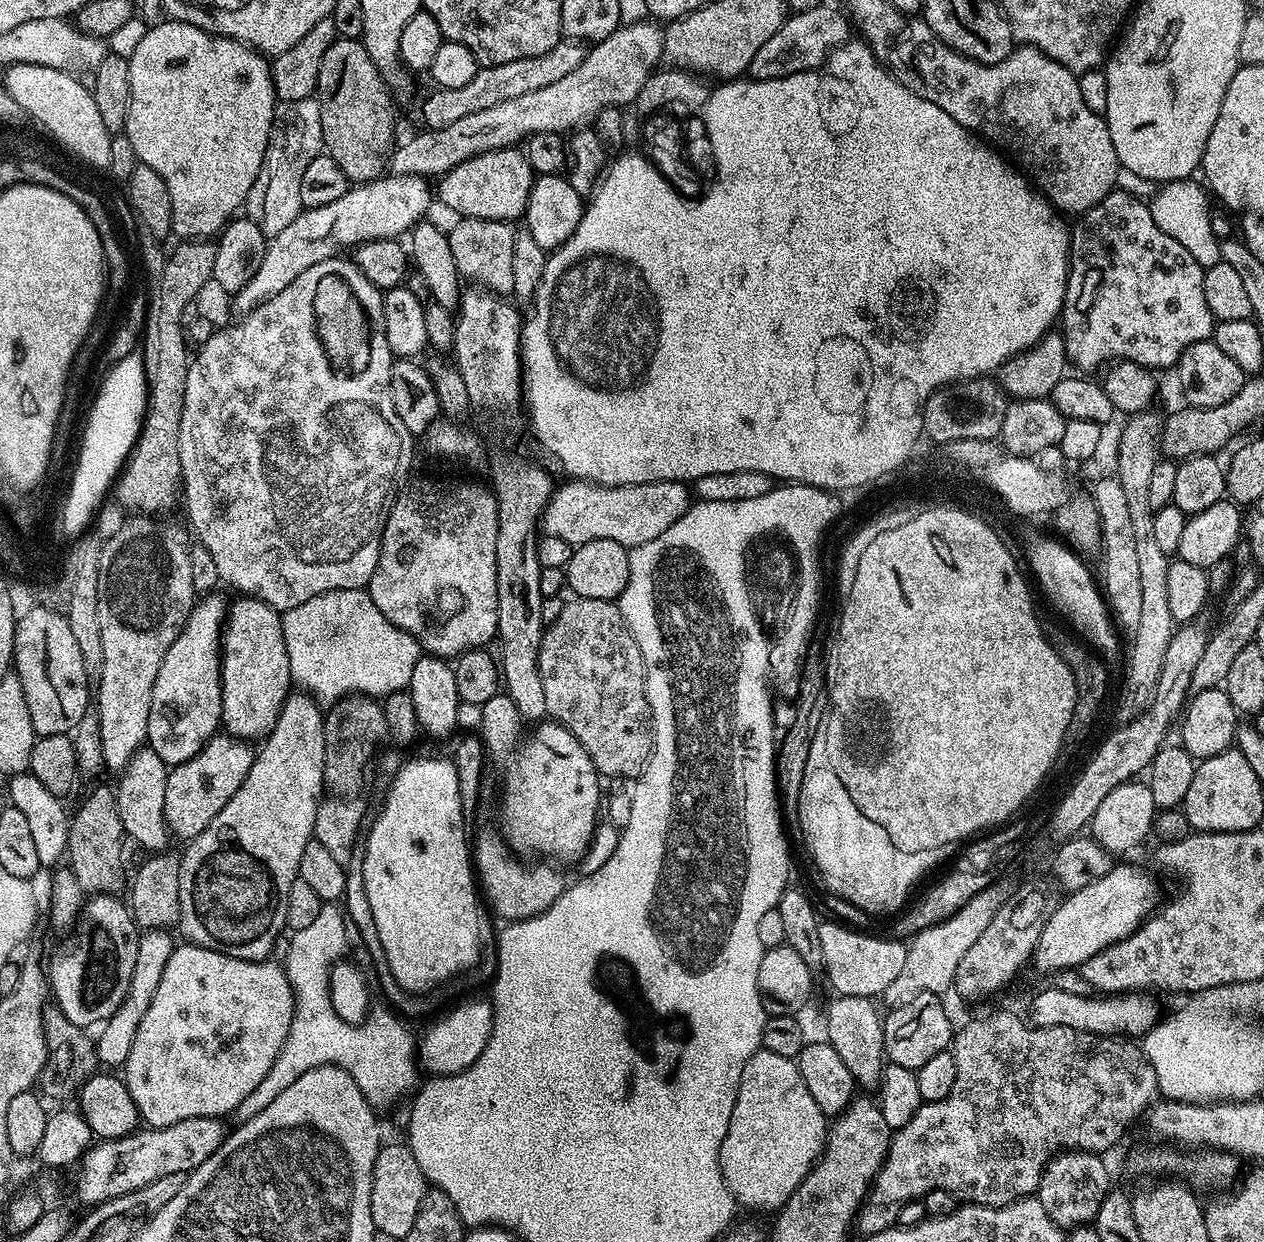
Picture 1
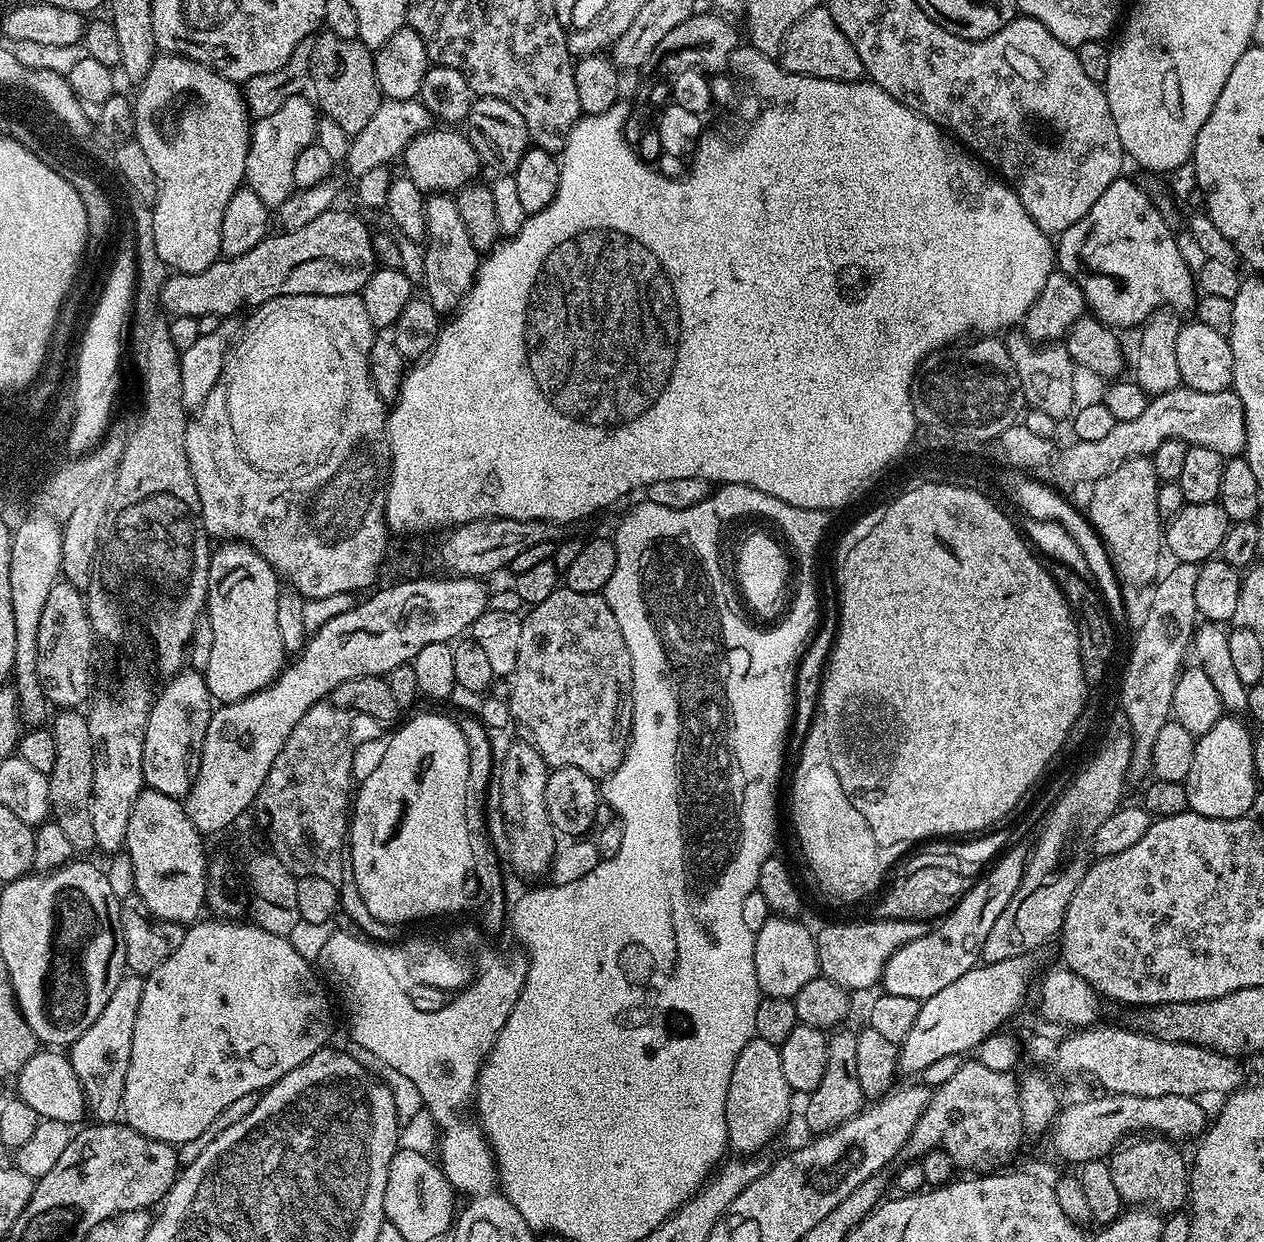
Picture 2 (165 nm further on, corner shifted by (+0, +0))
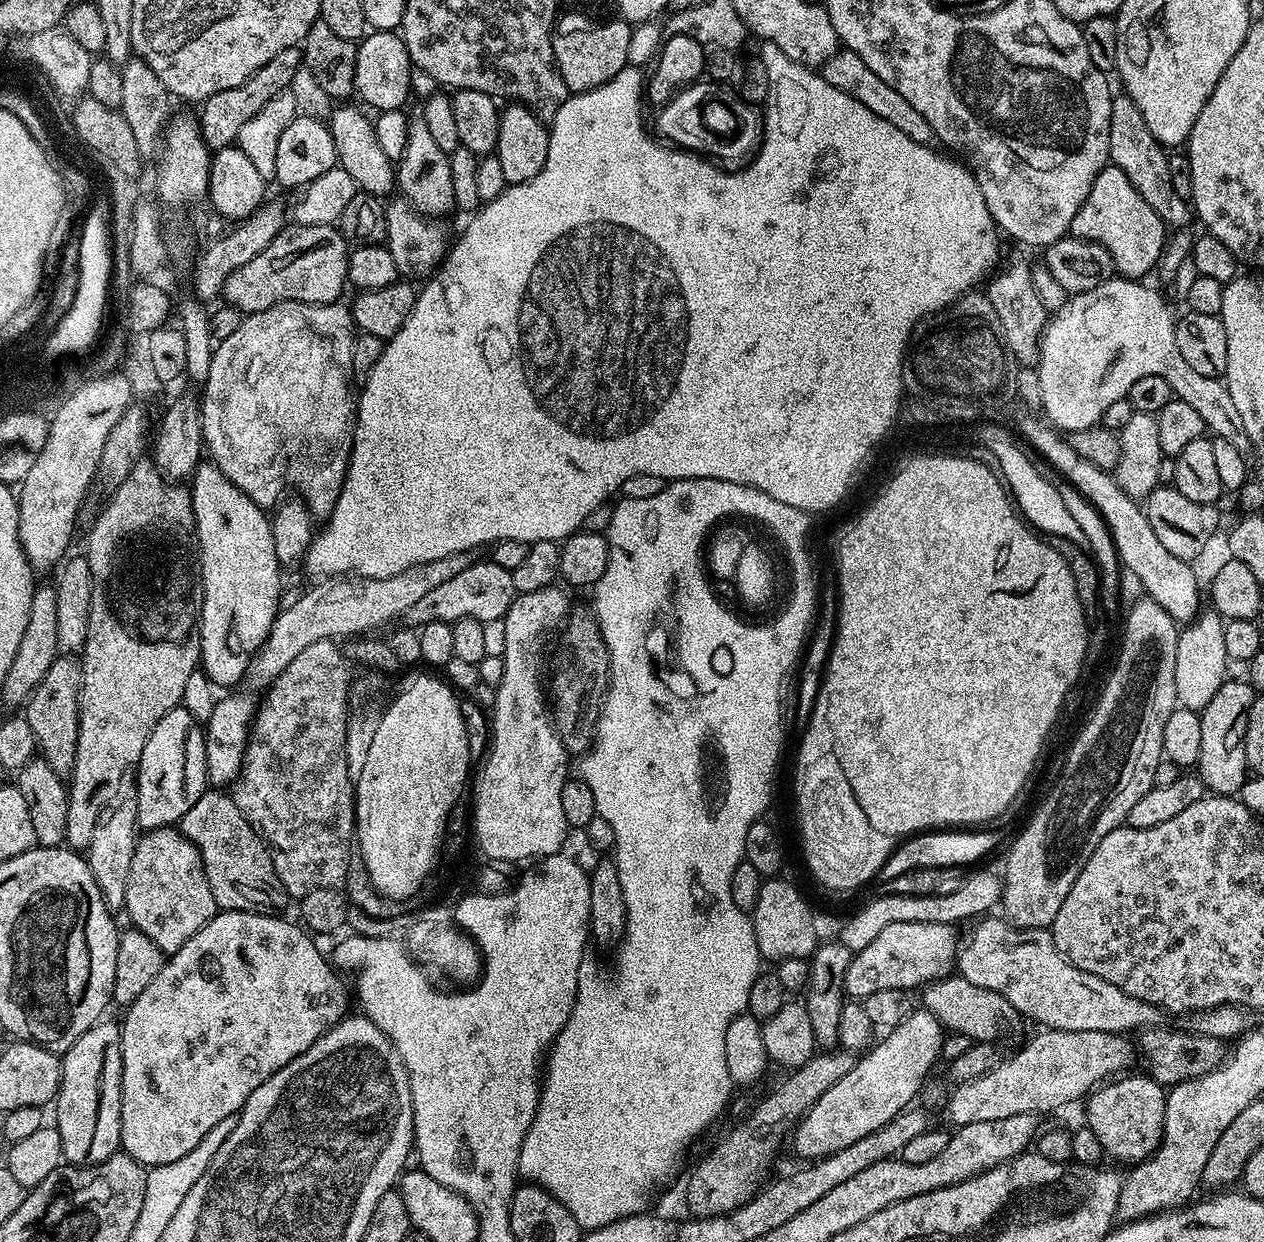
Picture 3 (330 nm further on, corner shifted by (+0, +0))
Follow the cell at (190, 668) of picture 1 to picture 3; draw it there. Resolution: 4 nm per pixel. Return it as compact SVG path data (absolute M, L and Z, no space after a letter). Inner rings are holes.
M178 707L162 714L158 718L158 726L150 730L150 738L146 738L146 747L142 750L142 758L136 763L134 777L136 776L136 823L144 832L152 832L155 828L170 828L179 825L180 820L202 798L202 794L209 791L208 767L206 766L205 729L190 714L190 710Z

